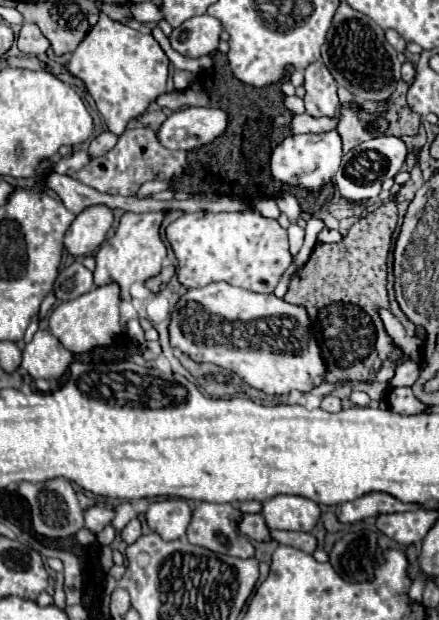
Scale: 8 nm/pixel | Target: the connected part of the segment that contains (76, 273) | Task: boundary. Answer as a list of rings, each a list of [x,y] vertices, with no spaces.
[[[72,262],[64,270],[60,270],[56,282],[54,282],[54,294],[56,300],[72,300],[80,294],[86,294],[94,288],[92,272],[86,270],[82,264]]]

